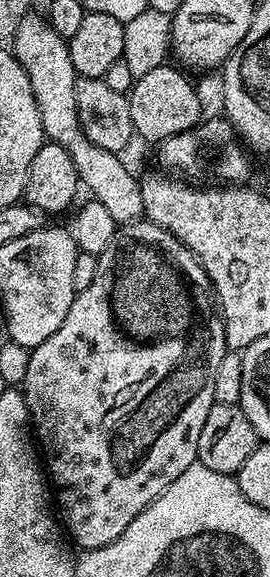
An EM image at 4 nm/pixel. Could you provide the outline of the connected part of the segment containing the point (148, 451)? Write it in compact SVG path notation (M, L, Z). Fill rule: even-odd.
M147 219L135 220L131 224L122 224L111 238L111 242L97 257L95 278L87 290L76 293L71 302L71 310L67 310L67 318L63 318L63 326L47 338L37 348L28 353L29 361L25 364L25 381L19 384L25 393L27 410L31 427L44 453L43 464L55 493L55 504L59 509L59 520L67 533L68 539L78 549L102 548L127 530L135 518L149 503L163 494L187 466L197 463L197 443L199 433L203 431L203 422L207 422L207 414L215 402L215 374L219 371L219 362L223 362L225 347L225 327L221 310L217 307L217 295L213 293L213 283L203 270L199 258L186 244L179 242L163 226L153 224Z

